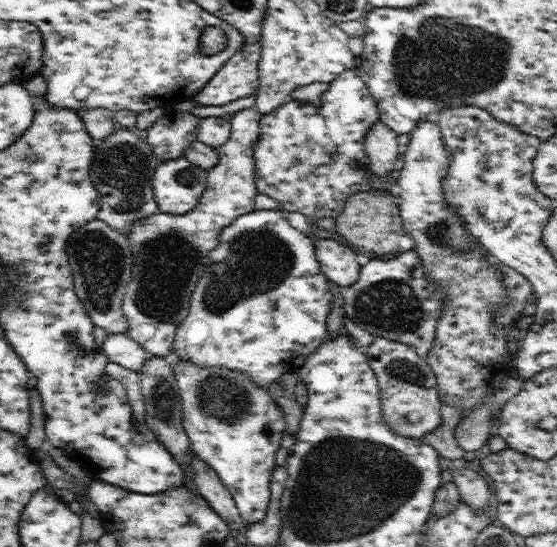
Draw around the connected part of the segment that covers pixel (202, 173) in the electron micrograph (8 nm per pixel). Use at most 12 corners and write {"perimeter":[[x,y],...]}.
{"perimeter":[[185,156],[161,162],[153,191],[163,213],[199,203],[208,171]]}

